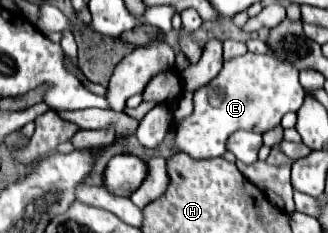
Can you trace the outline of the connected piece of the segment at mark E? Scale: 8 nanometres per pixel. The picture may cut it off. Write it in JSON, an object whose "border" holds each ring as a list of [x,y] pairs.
{"border":[[[252,54],[230,58],[220,74],[194,94],[194,110],[176,128],[176,150],[196,160],[208,160],[226,152],[226,140],[236,130],[264,134],[280,124],[286,112],[296,112],[306,96],[298,82],[298,70],[276,56]]]}

